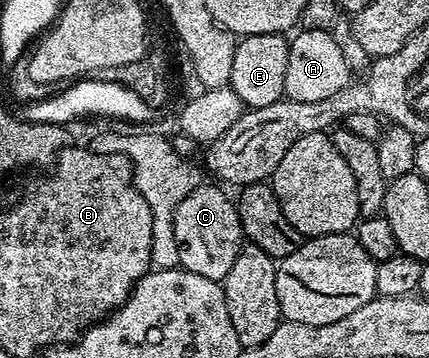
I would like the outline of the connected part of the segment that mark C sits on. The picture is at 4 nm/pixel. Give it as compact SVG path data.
M208 182L201 183L199 188L182 198L174 214L174 242L178 242L179 267L217 282L223 282L226 274L230 274L230 266L234 266L245 239L233 197L231 200L223 192L225 189L220 188L211 188Z

